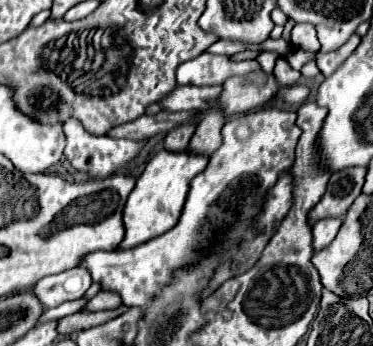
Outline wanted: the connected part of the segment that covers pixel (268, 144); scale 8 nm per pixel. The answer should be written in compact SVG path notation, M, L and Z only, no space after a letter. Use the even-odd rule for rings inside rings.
M271 106L227 120L221 130L223 144L209 156L209 164L203 172L191 180L191 190L179 222L169 232L131 250L91 252L81 258L79 268L89 270L93 282L99 284L101 290L117 292L125 306L145 306L165 286L173 284L175 272L195 266L207 256L235 248L241 240L245 240L255 226L257 216L263 212L267 190L271 190L271 186L279 180L281 172L287 172L287 168L291 170L295 164L295 146L301 136L295 120L297 112ZM243 122L251 128L251 136L247 140L239 140L235 136L239 124Z

